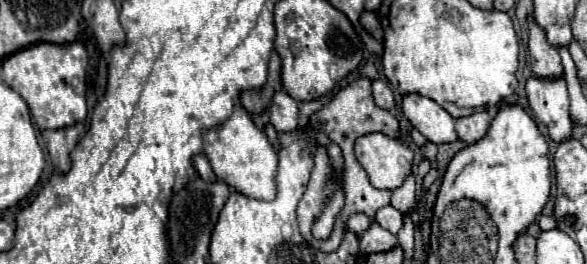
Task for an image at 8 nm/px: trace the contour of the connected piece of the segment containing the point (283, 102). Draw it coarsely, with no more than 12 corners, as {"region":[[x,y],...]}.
{"region":[[275,93],[269,113],[277,133],[299,127],[297,101]]}

